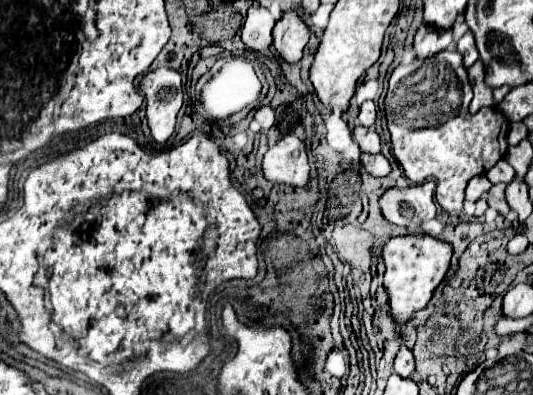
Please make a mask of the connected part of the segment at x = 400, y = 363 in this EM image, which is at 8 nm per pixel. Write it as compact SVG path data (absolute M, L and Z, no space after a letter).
M402 345L394 361L394 373L400 375L402 379L410 379L412 371L414 371L414 355L406 349L406 345Z

